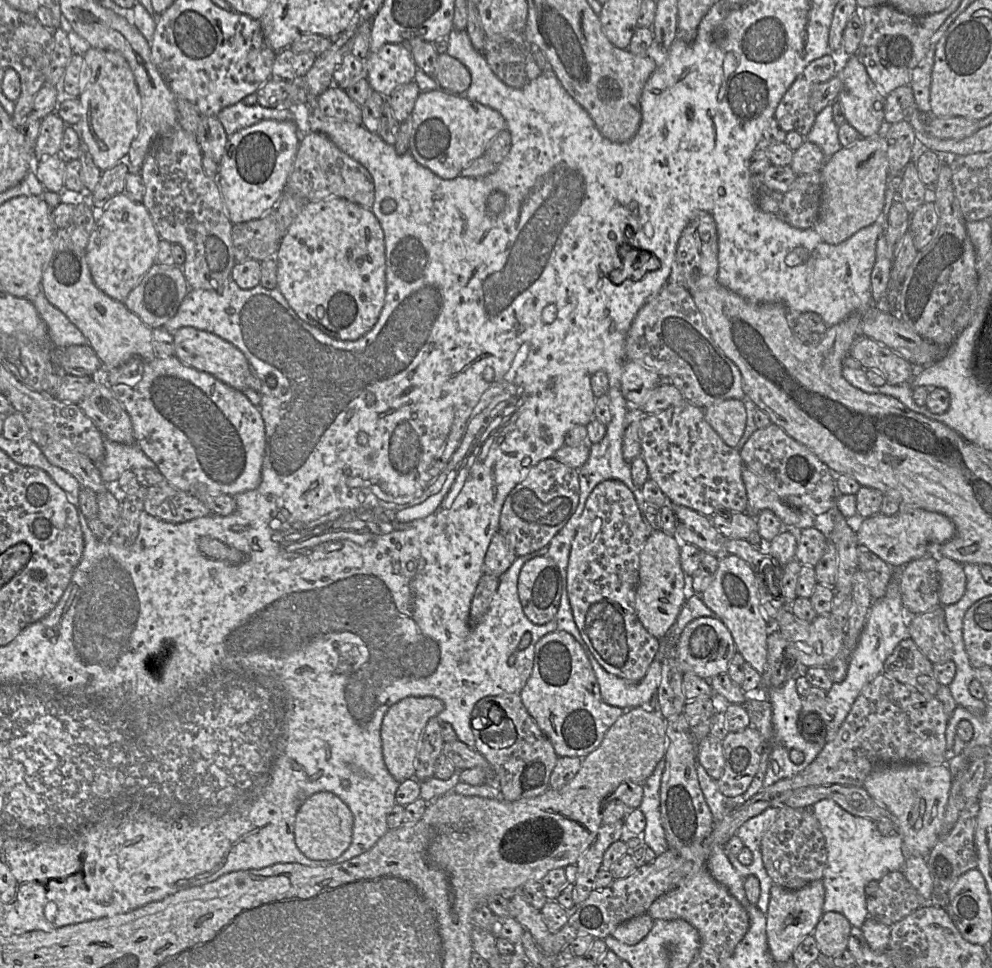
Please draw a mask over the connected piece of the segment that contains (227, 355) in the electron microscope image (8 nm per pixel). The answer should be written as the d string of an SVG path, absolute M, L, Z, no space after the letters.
M182 327L173 333L175 356L184 364L208 373L228 386L244 391L248 387L250 364L245 355L233 344L222 338L192 327Z

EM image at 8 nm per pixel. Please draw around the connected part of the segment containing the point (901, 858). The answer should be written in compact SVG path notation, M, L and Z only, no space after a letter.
M822 799L811 806L820 829L825 837L827 862L823 873L825 899L823 913L838 912L845 916L853 927L861 928L867 917L867 895L865 886L870 881L880 881L885 875L894 871L902 871L908 854L900 834L884 836L880 834L876 822L850 814L832 799Z

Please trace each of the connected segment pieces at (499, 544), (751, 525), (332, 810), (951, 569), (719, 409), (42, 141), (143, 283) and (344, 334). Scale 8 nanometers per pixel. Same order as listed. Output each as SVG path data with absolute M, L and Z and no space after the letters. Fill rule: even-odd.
M497 531L491 539L483 562L483 574L501 577L517 558L508 539Z
M731 510L717 511L709 517L712 525L727 539L747 539L757 532L757 519Z
M329 791L318 792L307 798L298 809L294 823L295 844L306 858L330 862L350 846L353 825L352 811L338 795Z
M948 557L938 558L939 601L941 606L958 602L965 593L966 576L963 564Z
M738 399L724 400L704 409L705 420L731 448L738 446L746 428L744 403Z
M56 112L41 120L40 130L34 147L36 161L60 154L62 138L67 124Z
M154 264L123 303L154 330L163 328L175 316L188 291L189 286L181 267L162 267Z
M344 198L308 202L282 238L275 259L277 288L304 322L345 341L359 339L377 322L386 297L385 240L371 209Z

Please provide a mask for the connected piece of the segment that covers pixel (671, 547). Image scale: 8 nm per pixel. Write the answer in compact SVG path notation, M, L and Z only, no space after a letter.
M658 529L649 533L640 553L635 607L642 625L656 639L665 637L687 600L686 574L680 563L680 546L677 536L668 535Z

